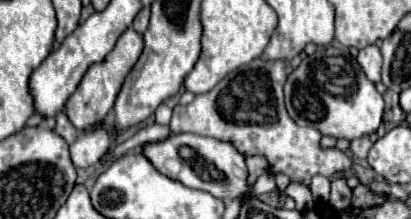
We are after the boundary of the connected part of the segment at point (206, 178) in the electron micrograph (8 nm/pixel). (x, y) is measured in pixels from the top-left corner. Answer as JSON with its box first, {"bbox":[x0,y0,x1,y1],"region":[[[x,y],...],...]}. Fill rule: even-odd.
{"bbox":[143,133,251,199],"region":[[[179,133],[169,135],[163,141],[147,143],[143,147],[143,155],[153,163],[153,167],[169,179],[181,181],[185,187],[207,191],[219,199],[235,199],[239,195],[247,195],[251,189],[247,187],[247,167],[245,157],[231,145],[217,139],[201,137],[195,133]],[[181,147],[191,149],[191,157],[181,157]]]}

